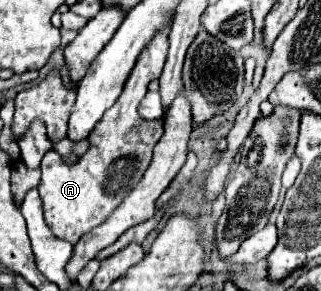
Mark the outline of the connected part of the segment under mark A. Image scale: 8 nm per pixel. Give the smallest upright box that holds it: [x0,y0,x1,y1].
[39,27,169,243]

